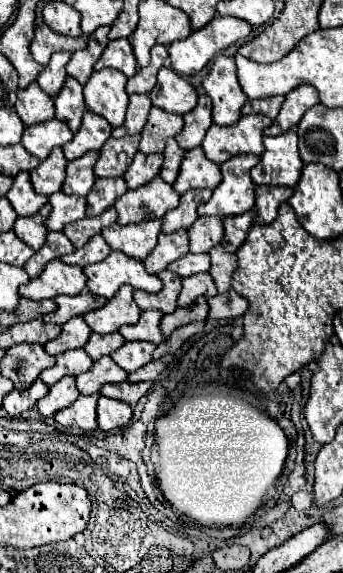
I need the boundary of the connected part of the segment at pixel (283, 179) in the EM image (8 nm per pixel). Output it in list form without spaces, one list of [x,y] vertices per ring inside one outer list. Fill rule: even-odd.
[[[287,131],[277,137],[263,137],[265,151],[257,167],[251,169],[255,185],[277,185],[295,187],[299,183],[299,173],[303,171],[303,161],[297,149],[297,133]]]

